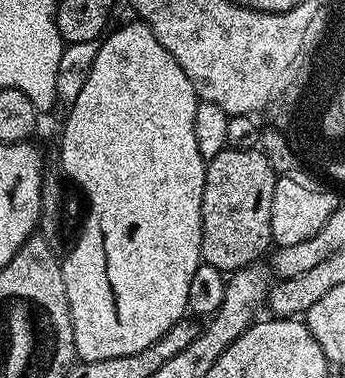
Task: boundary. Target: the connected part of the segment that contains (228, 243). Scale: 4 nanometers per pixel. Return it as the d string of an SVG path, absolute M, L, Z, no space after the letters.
M226 148L205 166L201 207L201 259L224 274L258 263L270 251L271 198L275 198L277 171L257 148Z

